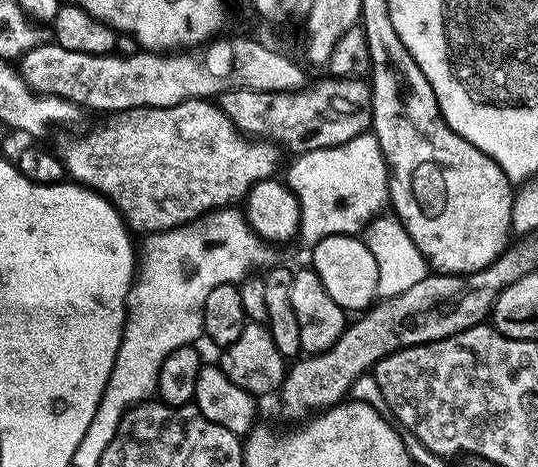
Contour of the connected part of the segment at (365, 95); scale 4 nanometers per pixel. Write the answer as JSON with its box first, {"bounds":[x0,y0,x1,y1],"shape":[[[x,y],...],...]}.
{"bounds":[219,77,373,153],"shape":[[[361,77],[324,78],[318,83],[310,82],[297,91],[265,92],[243,87],[228,89],[220,92],[219,106],[242,133],[272,141],[282,148],[290,147],[293,153],[334,147],[337,143],[346,143],[366,134],[370,130],[373,114],[370,84]]]}

